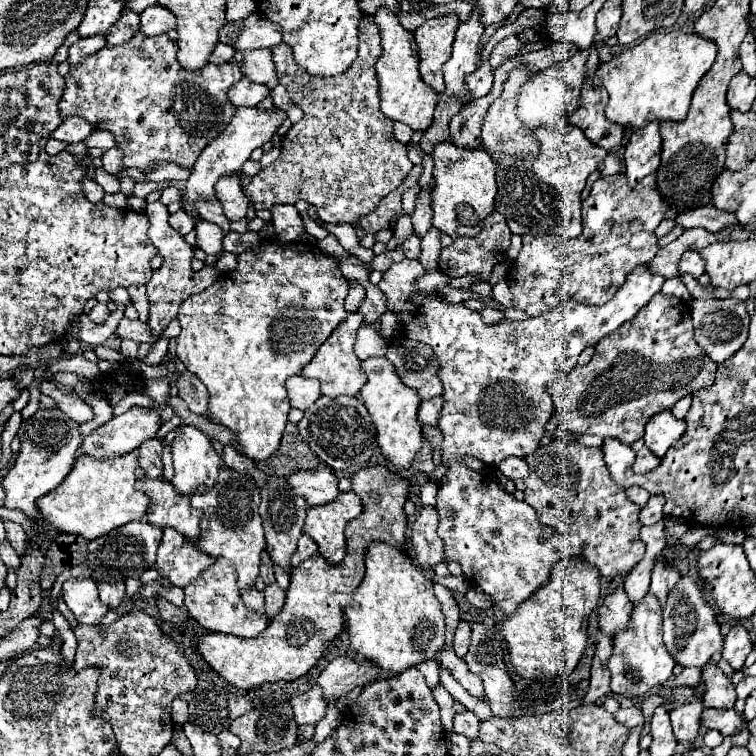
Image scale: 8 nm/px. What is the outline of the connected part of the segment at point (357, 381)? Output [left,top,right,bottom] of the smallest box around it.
[301,313,367,397]

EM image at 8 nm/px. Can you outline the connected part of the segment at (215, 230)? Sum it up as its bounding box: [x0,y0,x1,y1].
[195,219,223,257]

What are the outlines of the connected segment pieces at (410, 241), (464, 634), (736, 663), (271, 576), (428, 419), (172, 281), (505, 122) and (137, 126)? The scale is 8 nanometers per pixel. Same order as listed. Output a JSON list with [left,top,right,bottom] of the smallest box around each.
[[403,235,419,259],[453,621,471,657],[723,625,751,671],[261,551,275,585],[419,397,443,425],[145,201,220,339],[481,67,539,161],[59,33,243,173]]

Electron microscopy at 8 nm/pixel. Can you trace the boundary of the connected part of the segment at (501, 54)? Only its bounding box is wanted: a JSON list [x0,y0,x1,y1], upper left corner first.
[489,35,523,69]

